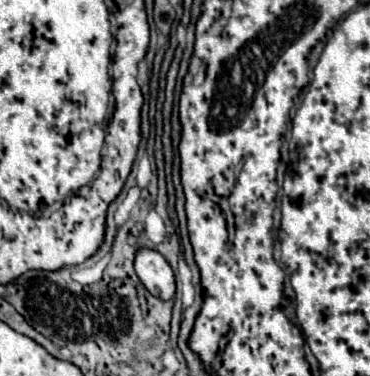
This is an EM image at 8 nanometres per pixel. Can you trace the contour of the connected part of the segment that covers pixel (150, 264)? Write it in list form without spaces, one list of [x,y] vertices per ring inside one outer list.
[[[153,248],[135,252],[135,272],[143,286],[161,300],[171,300],[175,294],[175,276],[167,260]]]

